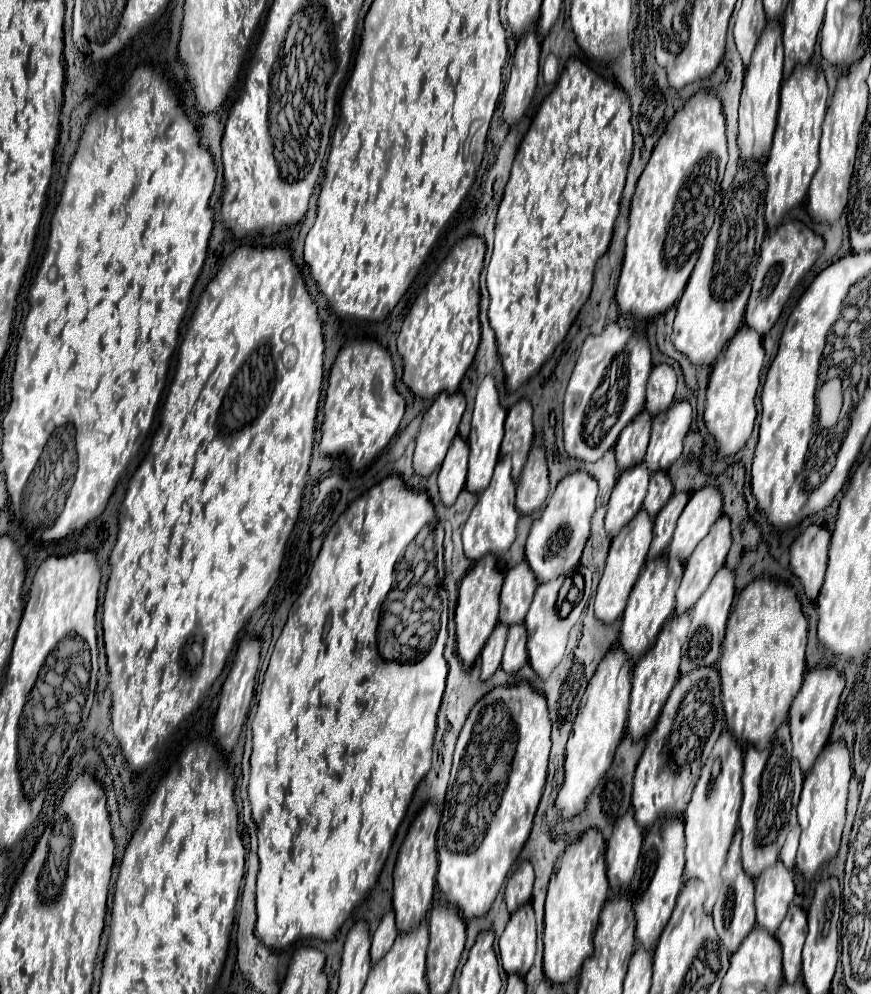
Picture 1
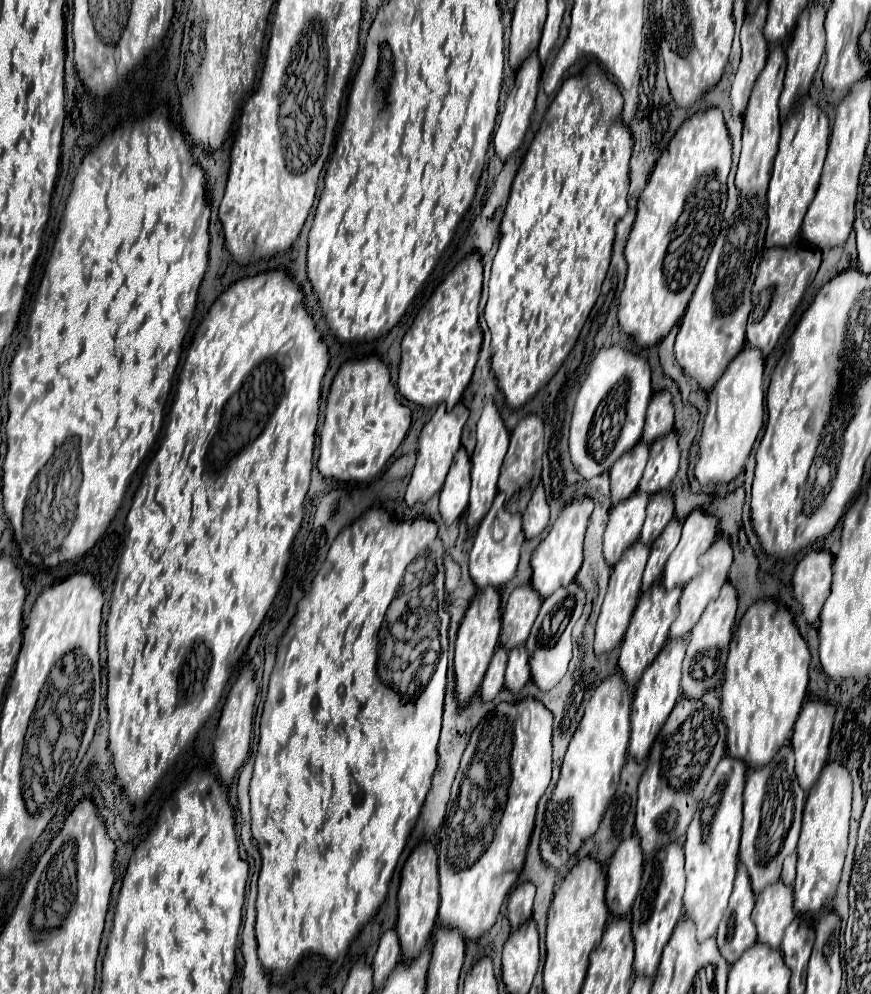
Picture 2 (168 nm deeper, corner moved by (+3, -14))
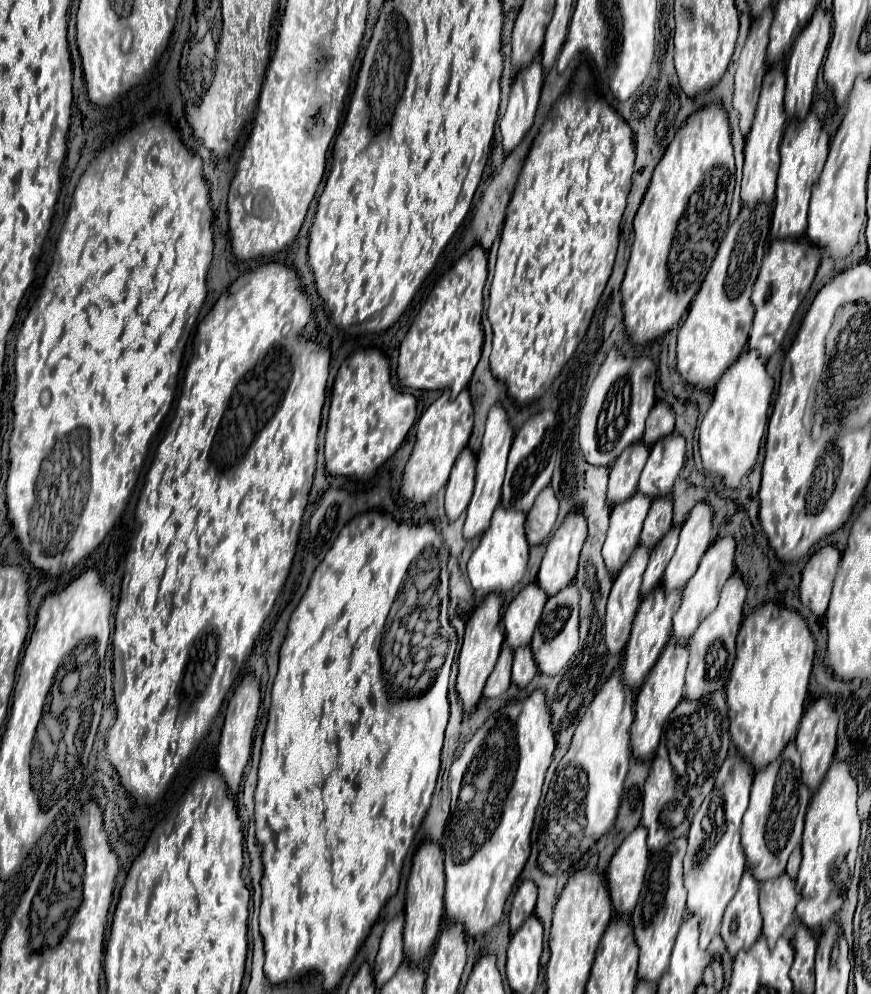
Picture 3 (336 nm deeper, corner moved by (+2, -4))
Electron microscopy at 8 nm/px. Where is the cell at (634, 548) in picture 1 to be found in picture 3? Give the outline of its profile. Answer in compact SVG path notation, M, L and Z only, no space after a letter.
M639 545L635 551L633 551L633 557L629 557L629 561L621 567L621 571L615 575L615 581L613 581L613 589L609 593L609 599L607 599L607 615L605 615L605 645L607 645L607 651L617 655L623 651L627 639L629 639L629 631L631 631L631 623L633 623L633 617L635 617L635 611L641 603L641 577L643 577L643 571L647 567L647 559L649 559L649 549L645 549L643 545Z

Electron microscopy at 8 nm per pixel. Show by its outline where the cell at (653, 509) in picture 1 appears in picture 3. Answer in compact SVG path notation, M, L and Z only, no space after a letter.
M669 495L653 499L641 531L641 545L649 549L655 547L661 541L661 537L671 529L671 519L673 519L673 497Z

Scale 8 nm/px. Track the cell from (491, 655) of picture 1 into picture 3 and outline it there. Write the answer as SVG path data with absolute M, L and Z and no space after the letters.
M505 643L501 647L497 665L485 683L483 697L499 697L501 693L507 691L507 687L511 683L511 663L513 663L513 649L509 649L509 645Z

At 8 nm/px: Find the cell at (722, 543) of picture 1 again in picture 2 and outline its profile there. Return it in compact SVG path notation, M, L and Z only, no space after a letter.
M726 535L718 537L716 543L700 557L700 565L702 565L702 571L700 575L696 575L686 587L684 587L684 593L680 597L680 615L678 619L670 626L670 639L684 639L690 635L690 631L694 629L694 625L700 621L706 605L716 599L716 595L720 593L722 585L728 581L728 569L732 565L732 545L728 541Z

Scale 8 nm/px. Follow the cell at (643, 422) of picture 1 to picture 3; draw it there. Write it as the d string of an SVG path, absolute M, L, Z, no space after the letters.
M643 441L629 445L625 453L619 455L609 475L609 489L607 489L609 505L617 505L629 499L637 491L637 481L647 457L649 457L649 447Z

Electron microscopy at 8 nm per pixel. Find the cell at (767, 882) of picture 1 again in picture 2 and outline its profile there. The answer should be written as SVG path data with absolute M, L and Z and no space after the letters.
M782 881L766 887L756 897L752 921L758 929L758 941L778 949L784 937L784 929L794 921L796 913L792 907L792 889Z

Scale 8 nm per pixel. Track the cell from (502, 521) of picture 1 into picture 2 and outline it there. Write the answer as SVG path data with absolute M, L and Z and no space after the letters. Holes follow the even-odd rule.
M498 495L494 499L492 509L482 519L482 523L480 523L480 527L478 527L476 535L474 535L474 547L470 551L470 577L472 577L474 585L478 589L504 587L516 575L516 567L518 567L518 559L520 559L520 547L522 547L524 539L526 537L522 533L522 517L508 513L504 509L504 497ZM496 523L504 531L502 539L494 539L494 525Z

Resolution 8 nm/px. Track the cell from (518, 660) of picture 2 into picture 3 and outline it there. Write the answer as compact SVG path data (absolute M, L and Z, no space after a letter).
M525 645L525 647L521 647L521 649L515 649L513 673L511 673L513 683L523 689L523 687L527 687L527 683L535 677L535 673L537 673L537 665L535 665L531 647Z

